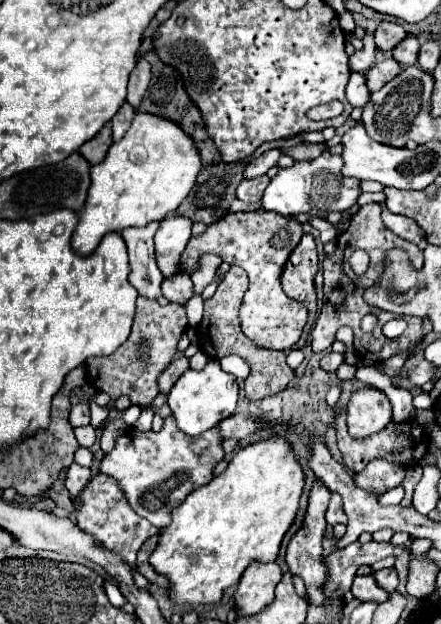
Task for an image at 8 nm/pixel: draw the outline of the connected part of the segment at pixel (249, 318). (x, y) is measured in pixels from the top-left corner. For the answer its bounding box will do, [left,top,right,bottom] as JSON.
[180,211,306,349]

